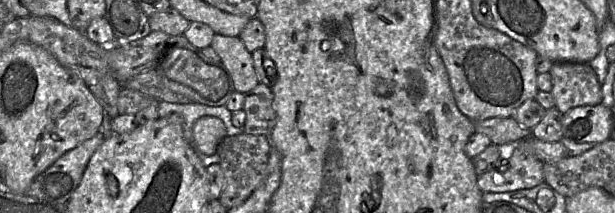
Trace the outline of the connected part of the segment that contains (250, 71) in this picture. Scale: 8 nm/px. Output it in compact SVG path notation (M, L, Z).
M215 34L210 46L218 54L220 62L226 68L234 91L245 95L259 84L252 55L239 37Z

